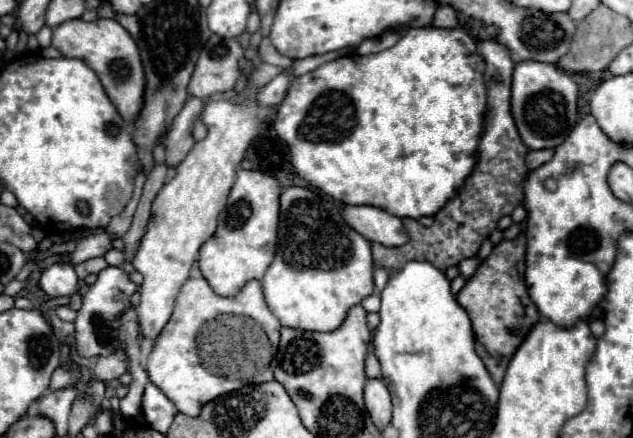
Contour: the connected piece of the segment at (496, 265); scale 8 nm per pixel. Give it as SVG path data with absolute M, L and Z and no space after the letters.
M519 234L513 240L501 240L493 248L489 258L485 258L483 264L477 268L477 272L469 278L463 290L457 294L457 302L467 310L471 318L475 338L491 354L491 358L485 358L483 362L487 364L489 374L497 384L503 380L505 366L513 358L515 350L521 346L529 330L541 318L537 306L531 302L527 294L523 276L517 272L517 264L525 262L525 244L527 244L525 234Z

